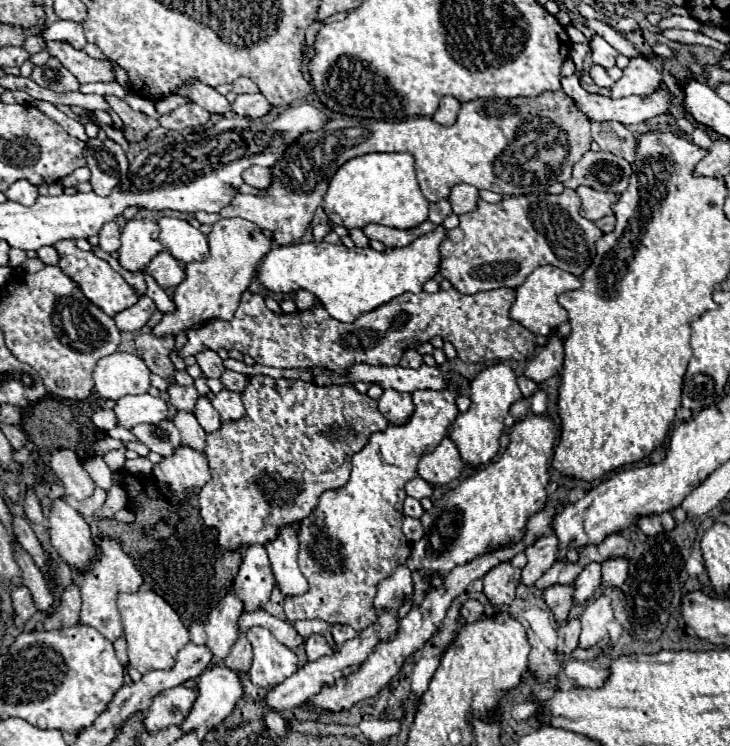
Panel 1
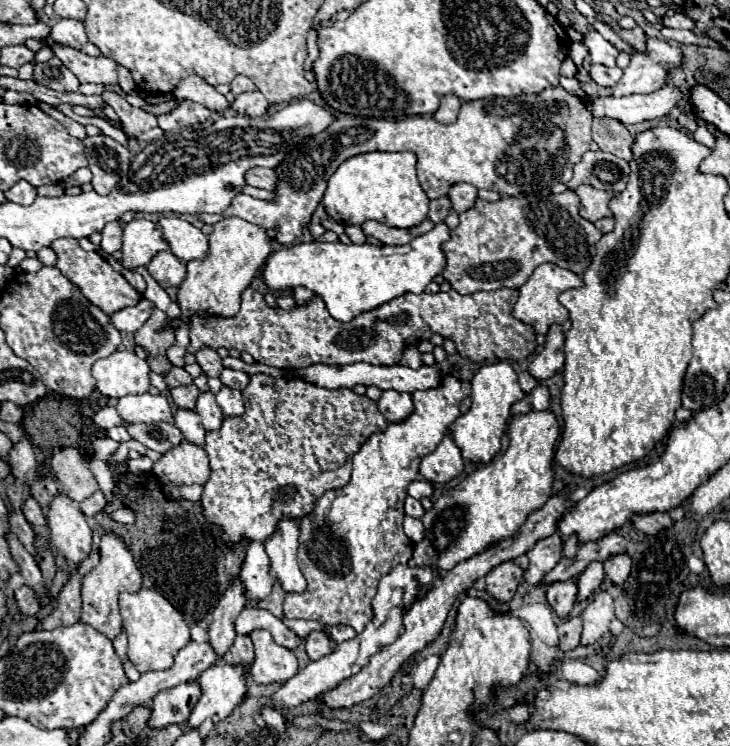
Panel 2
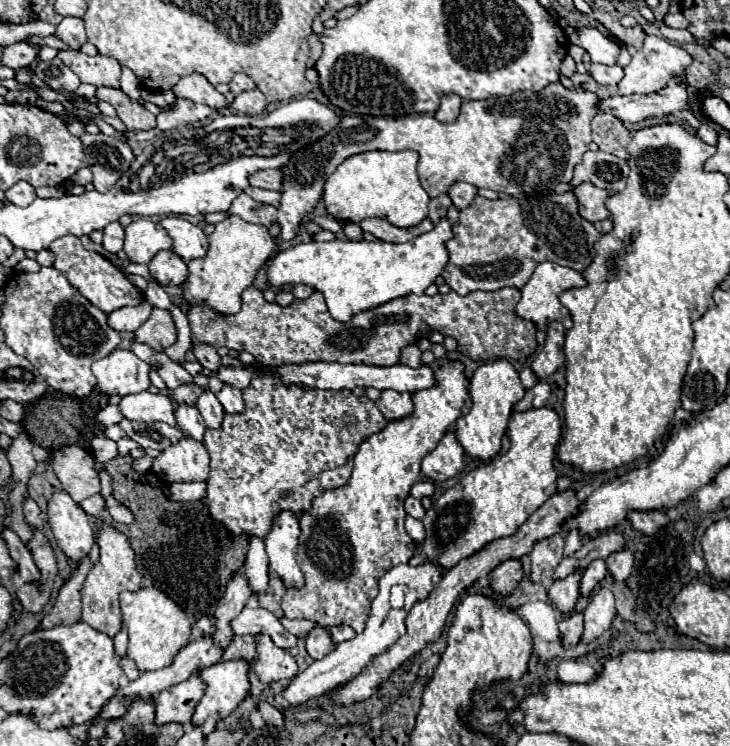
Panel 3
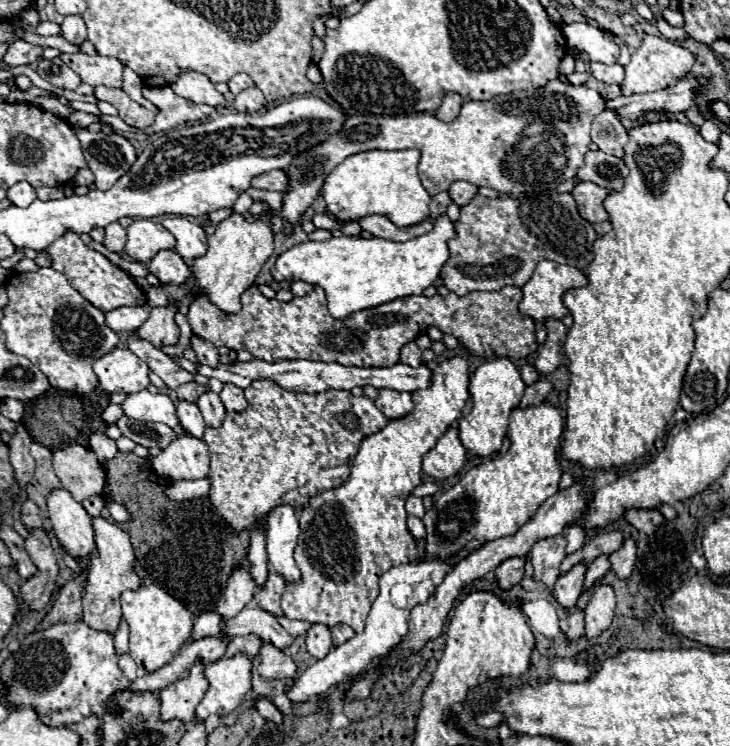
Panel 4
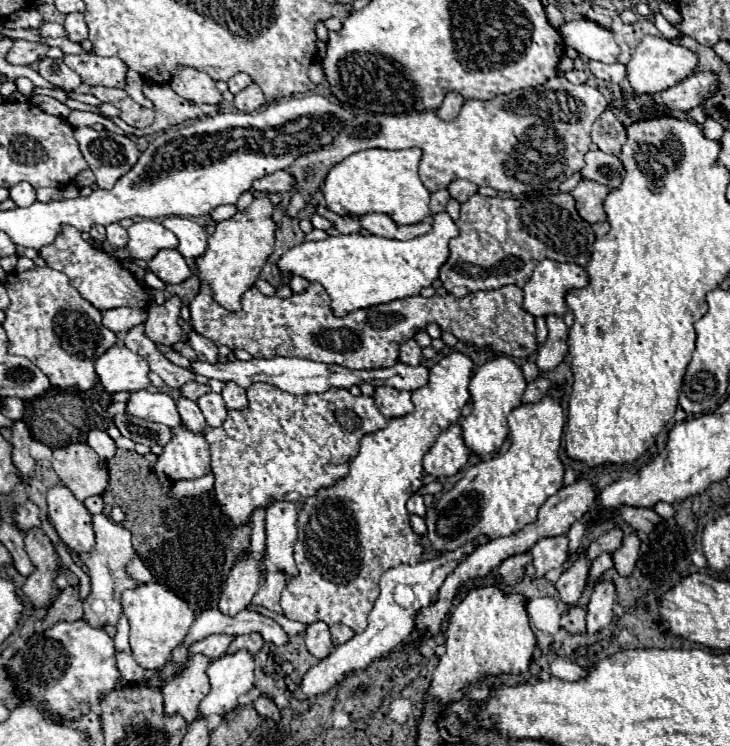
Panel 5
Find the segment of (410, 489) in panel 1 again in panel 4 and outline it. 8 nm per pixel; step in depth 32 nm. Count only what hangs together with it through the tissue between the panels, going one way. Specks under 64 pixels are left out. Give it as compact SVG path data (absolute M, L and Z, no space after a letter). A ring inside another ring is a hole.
M422 482L420 486L416 486L416 488L412 490L412 494L418 496L418 498L432 496L432 494L436 494L436 492L438 492L438 484L434 484L434 482Z

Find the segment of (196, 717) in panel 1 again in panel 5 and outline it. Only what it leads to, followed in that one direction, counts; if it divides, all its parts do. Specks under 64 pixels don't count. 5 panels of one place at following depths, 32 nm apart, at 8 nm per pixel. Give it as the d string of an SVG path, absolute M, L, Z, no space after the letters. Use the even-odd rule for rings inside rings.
M240 650L232 656L222 656L210 662L208 670L210 692L200 702L198 714L224 716L238 706L238 698L254 688L254 658Z

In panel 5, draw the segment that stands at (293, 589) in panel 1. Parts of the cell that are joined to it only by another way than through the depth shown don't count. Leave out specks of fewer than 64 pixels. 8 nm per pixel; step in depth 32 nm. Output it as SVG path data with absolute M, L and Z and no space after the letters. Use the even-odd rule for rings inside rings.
M276 502L266 510L266 556L286 576L298 576L292 558L296 544L298 510L292 502Z

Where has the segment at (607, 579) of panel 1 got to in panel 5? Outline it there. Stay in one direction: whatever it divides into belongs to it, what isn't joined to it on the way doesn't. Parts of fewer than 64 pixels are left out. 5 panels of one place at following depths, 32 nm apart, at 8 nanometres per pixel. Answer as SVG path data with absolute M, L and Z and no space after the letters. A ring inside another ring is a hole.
M634 534L624 536L622 546L612 554L612 562L614 568L620 576L630 576L630 572L634 570L634 564L638 560L638 550L640 550L640 540Z

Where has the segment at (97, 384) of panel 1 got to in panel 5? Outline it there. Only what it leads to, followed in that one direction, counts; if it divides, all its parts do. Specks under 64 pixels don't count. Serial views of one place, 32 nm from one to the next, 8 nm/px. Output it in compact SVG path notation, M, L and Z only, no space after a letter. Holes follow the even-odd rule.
M112 346L94 364L106 392L138 392L150 384L148 364L126 346Z

